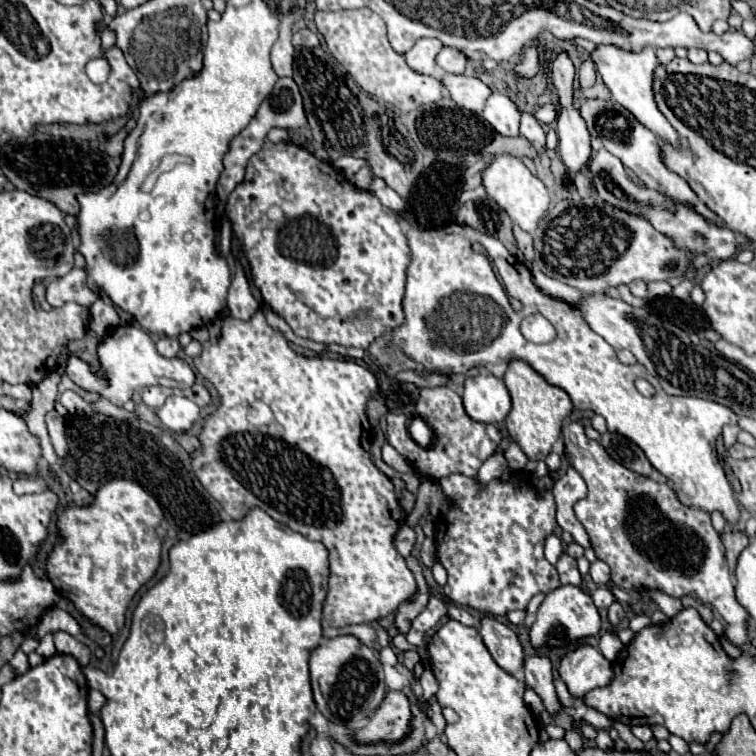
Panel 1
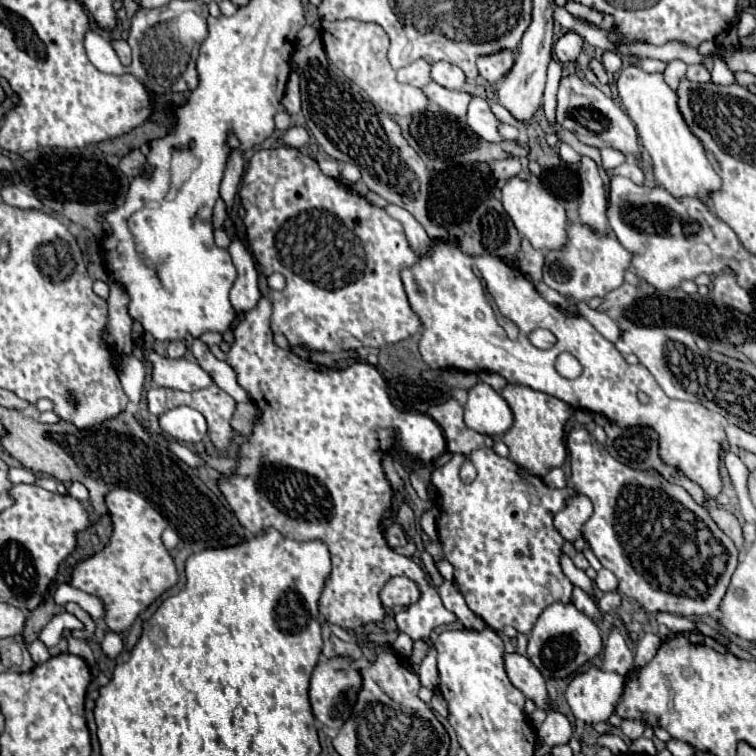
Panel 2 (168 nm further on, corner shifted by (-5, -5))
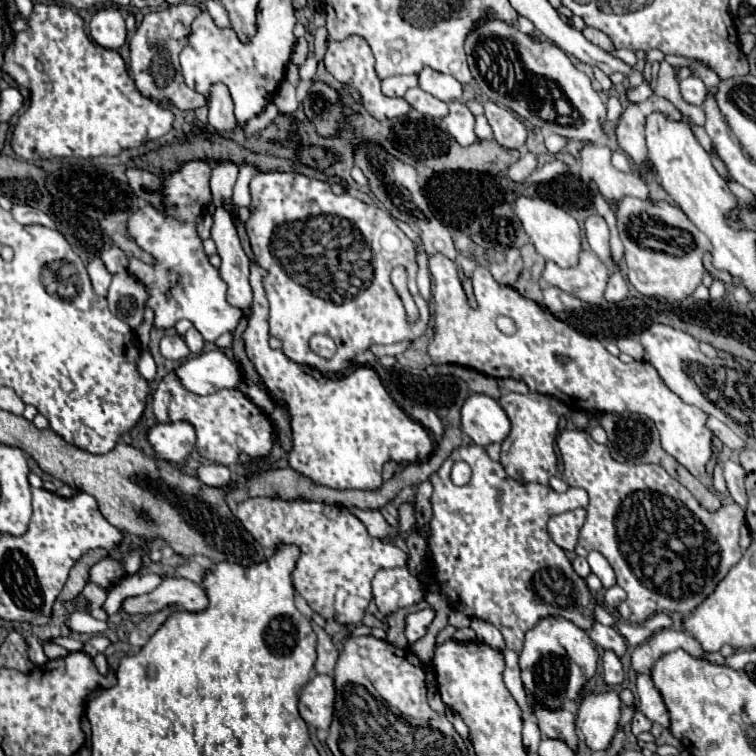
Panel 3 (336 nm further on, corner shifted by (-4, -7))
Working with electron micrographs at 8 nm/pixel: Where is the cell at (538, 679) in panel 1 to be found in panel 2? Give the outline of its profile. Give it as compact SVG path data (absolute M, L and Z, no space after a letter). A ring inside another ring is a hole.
M551 710L551 712L547 712L547 718L539 726L537 734L547 746L553 748L553 746L559 746L559 744L567 744L573 736L573 730L571 730L569 720L561 712Z

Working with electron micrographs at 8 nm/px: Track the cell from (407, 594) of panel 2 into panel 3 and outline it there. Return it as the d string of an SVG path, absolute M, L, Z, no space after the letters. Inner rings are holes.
M466 444L454 450L430 482L434 486L430 498L434 516L428 545L431 556L428 567L432 572L419 576L412 576L408 568L378 572L372 580L372 594L382 614L416 604L425 598L426 586L440 584L454 610L494 624L502 632L506 648L514 652L522 650L524 634L542 616L564 616L584 630L590 628L590 622L594 622L594 596L588 592L582 578L572 572L564 550L552 542L546 530L550 516L588 506L586 490L568 488L560 494L538 482L514 480L506 474L502 464L490 460L484 446L478 444ZM450 460L466 460L470 464L472 478L466 486L452 484ZM550 568L554 568L560 578L564 576L560 590L560 598L564 600L560 600L560 606L546 604L532 588L534 574Z

